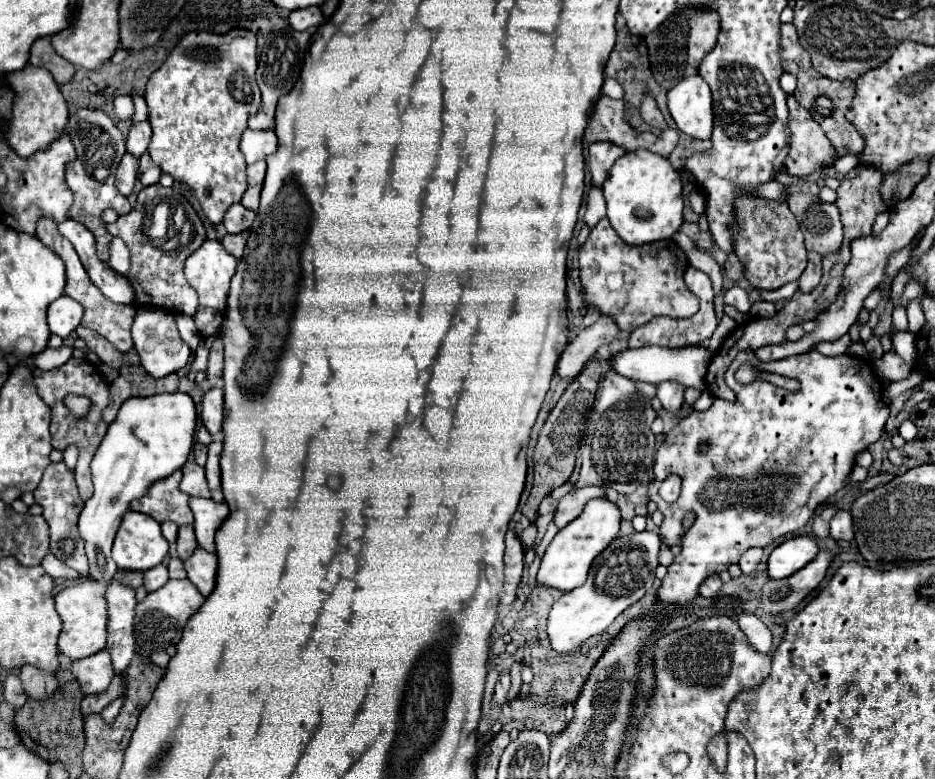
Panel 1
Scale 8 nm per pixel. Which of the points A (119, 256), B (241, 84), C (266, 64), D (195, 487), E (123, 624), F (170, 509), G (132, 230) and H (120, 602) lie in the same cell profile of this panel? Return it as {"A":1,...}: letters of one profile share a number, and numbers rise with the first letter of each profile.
{"A":1,"B":2,"C":3,"D":4,"E":5,"F":6,"G":7,"H":5}

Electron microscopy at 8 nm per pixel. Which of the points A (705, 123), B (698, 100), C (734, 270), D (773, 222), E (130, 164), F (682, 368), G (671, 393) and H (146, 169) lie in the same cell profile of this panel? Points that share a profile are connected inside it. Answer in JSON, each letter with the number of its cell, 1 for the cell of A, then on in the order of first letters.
{"A":1,"B":1,"C":2,"D":3,"E":4,"F":5,"G":6,"H":7}

